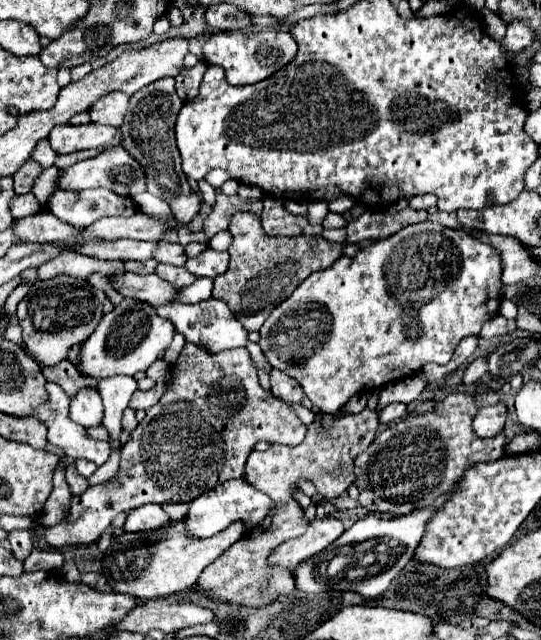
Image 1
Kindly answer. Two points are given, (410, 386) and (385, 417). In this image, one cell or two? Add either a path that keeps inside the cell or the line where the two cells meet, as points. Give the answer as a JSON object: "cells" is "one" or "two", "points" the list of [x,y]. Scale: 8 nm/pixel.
{"cells":"two","points":[[378,414],[380,414],[380,412],[383,409],[385,409],[386,406],[388,406],[388,404],[396,402],[407,404]]}

